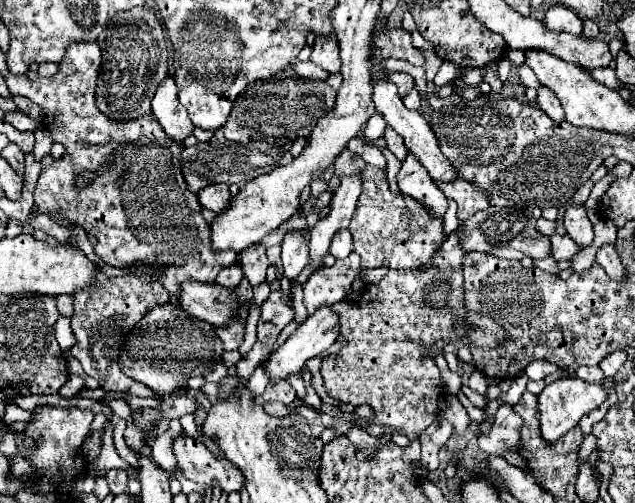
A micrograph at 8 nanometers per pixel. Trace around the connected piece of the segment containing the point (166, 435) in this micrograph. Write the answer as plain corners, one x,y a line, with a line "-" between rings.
178,419
170,421
170,427
160,433
152,445
152,455
154,455
154,461
164,469
164,471
170,471
174,473
176,469
176,457
174,457
174,451
172,451
172,445
174,441
178,439
178,435
182,433
182,425

